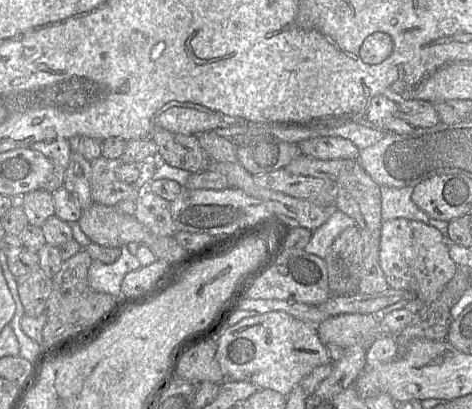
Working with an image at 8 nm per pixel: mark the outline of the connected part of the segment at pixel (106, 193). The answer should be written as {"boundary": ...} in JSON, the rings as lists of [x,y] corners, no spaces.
{"boundary":[[[98,157],[91,161],[90,190],[94,203],[115,206],[121,200],[136,200],[140,191],[117,176],[121,159]]]}

